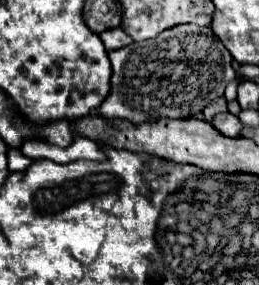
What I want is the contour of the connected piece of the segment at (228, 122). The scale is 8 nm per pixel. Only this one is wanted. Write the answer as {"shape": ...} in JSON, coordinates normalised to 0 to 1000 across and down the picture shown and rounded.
{"shape":[[[884,393],[822,407],[815,442],[822,442],[838,463],[853,463],[861,477],[884,477],[884,484],[915,484],[923,463],[931,463],[931,449],[938,449],[938,435],[923,428],[923,414],[900,407],[900,400],[884,400]]]}

